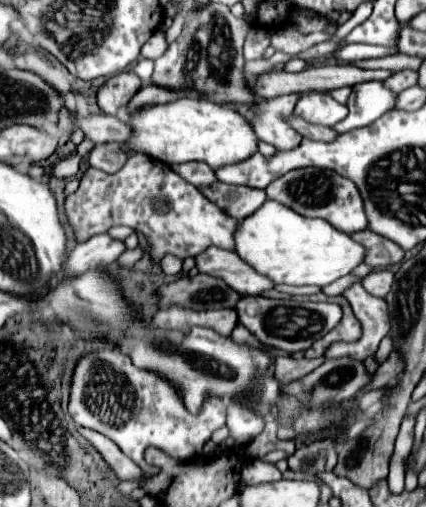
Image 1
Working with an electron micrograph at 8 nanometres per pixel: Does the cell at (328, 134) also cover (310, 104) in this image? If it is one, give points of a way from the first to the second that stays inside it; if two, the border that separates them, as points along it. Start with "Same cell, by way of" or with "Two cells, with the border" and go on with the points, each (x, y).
Two cells, with the border (293, 112), (298, 117), (301, 117), (303, 120), (308, 121), (309, 124), (318, 124), (328, 127), (334, 127)

